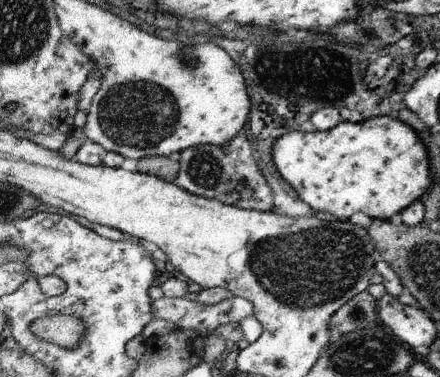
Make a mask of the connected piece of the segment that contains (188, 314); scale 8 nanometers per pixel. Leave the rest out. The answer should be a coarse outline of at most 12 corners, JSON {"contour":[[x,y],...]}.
{"contour":[[182,297],[154,303],[155,319],[211,332],[253,314],[246,298],[205,305]]}

